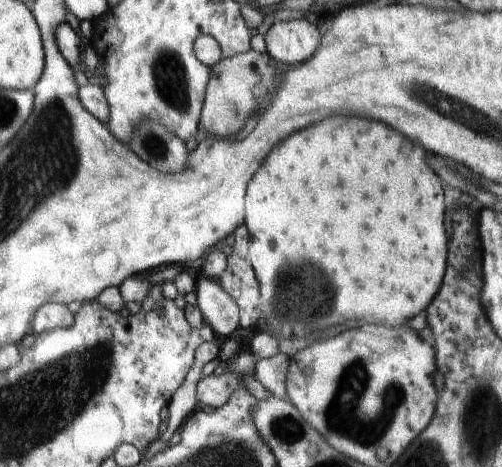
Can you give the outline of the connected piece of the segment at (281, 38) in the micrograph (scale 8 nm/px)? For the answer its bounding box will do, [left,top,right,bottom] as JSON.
[264,19,320,67]

